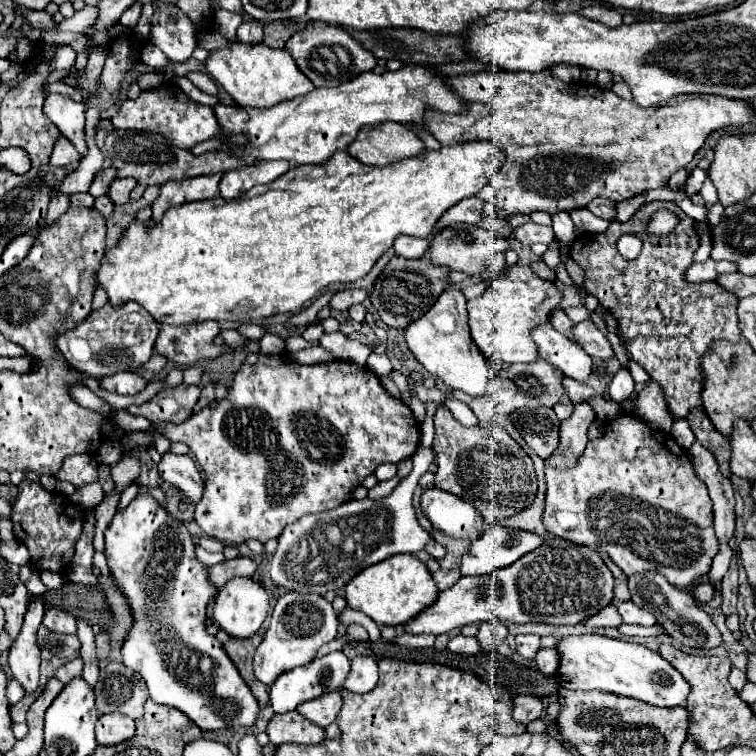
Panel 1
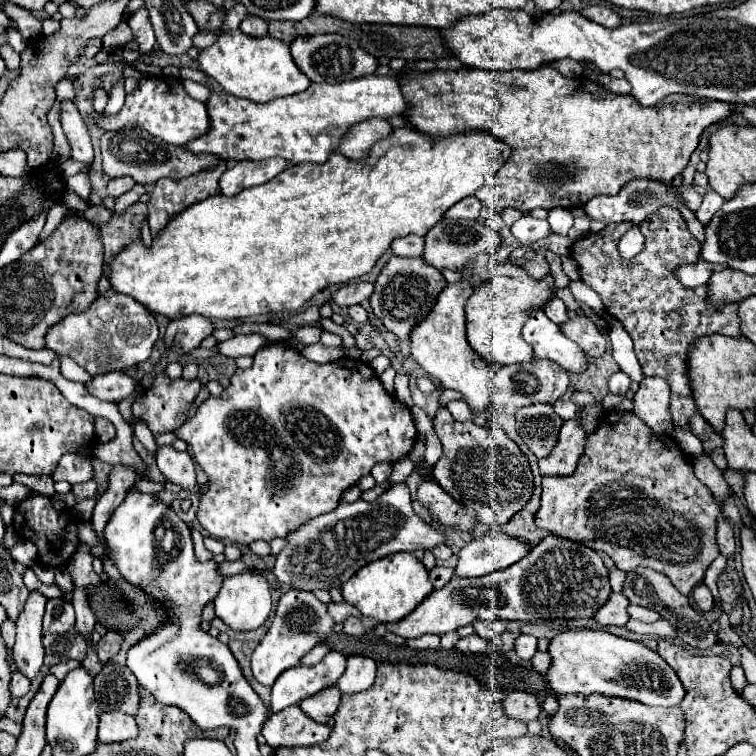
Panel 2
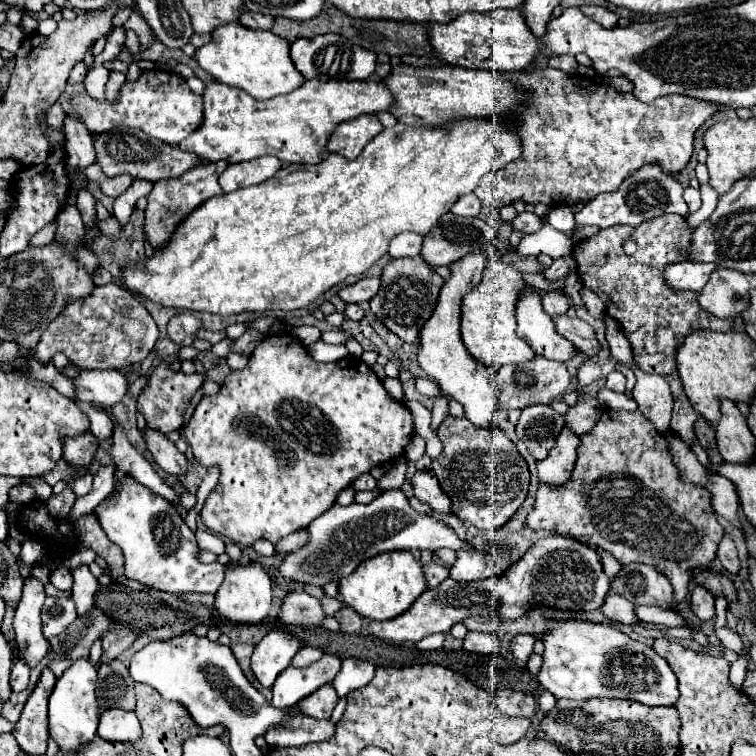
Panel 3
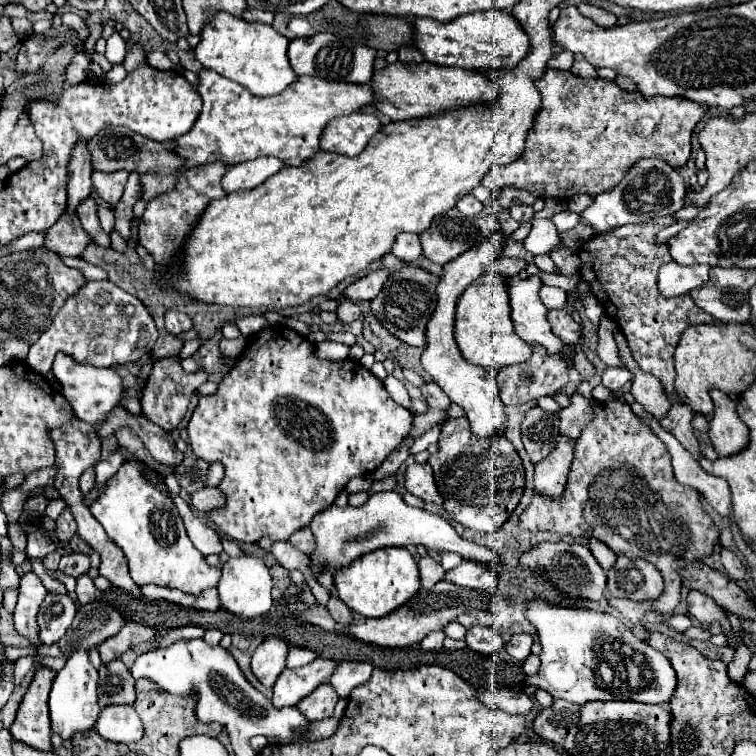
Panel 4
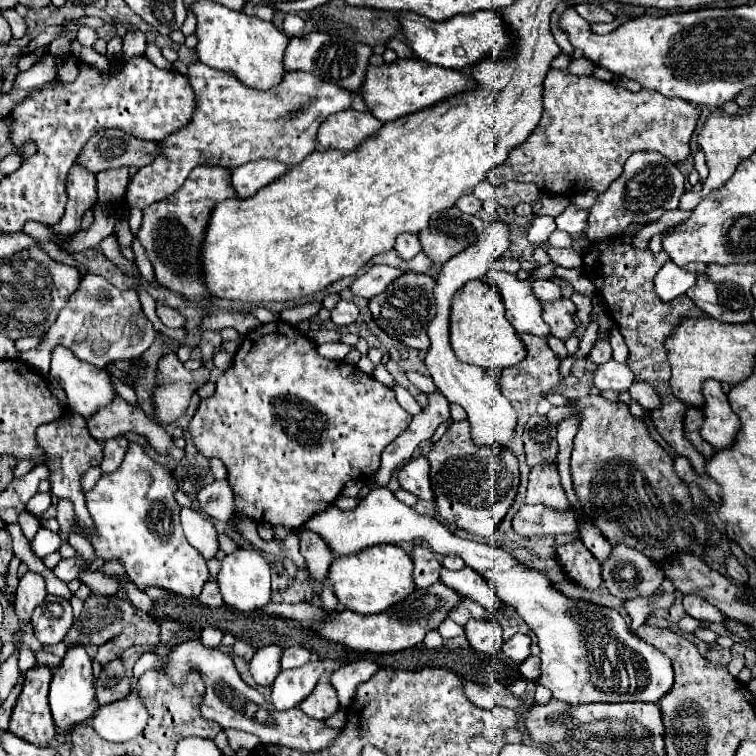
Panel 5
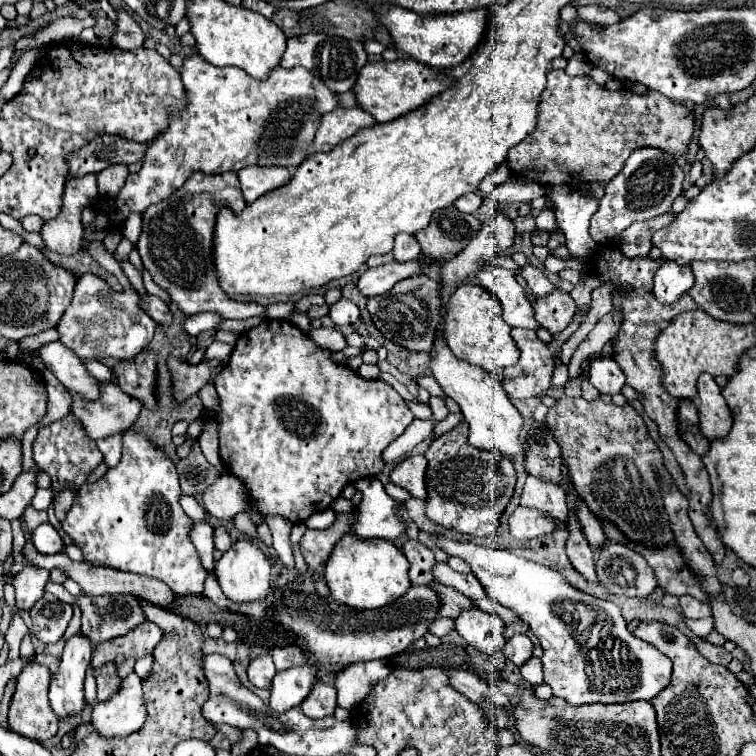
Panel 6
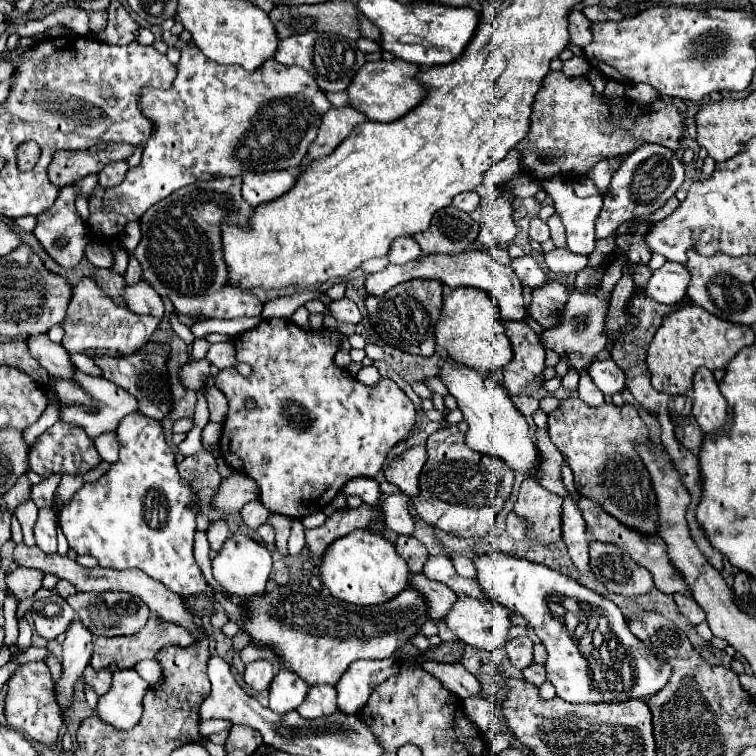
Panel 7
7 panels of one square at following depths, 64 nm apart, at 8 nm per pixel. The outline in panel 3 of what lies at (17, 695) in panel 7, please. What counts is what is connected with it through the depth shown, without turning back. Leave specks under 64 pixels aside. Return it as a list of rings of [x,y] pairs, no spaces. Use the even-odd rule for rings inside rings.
[[[44,668],[30,698],[24,704],[20,720],[16,722],[12,734],[20,748],[28,754],[46,754],[48,746],[48,696],[54,688],[56,676],[50,668]]]

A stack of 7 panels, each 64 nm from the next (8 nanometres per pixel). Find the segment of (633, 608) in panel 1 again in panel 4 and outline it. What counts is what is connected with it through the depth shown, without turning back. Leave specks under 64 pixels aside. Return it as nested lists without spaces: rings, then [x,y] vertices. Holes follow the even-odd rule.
[[[676,614],[676,616],[668,618],[668,622],[666,622],[666,624],[668,624],[668,626],[672,626],[672,628],[676,628],[678,632],[686,632],[686,630],[692,626],[692,620],[690,620],[688,616]]]

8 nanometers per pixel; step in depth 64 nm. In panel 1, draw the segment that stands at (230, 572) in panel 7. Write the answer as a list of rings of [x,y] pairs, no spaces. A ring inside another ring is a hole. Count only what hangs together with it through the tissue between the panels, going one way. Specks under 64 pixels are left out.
[[[232,578],[232,580],[228,580],[220,588],[220,592],[214,600],[214,618],[216,618],[218,626],[224,632],[228,632],[230,636],[236,636],[236,638],[250,638],[262,626],[268,612],[270,612],[270,598],[266,594],[266,588],[252,578]]]

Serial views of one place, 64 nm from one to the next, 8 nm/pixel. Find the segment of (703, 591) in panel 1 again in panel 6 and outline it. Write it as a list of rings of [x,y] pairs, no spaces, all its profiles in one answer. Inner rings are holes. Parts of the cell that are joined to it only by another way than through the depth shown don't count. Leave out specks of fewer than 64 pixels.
[[[680,596],[680,608],[682,608],[682,614],[692,620],[700,620],[700,618],[710,616],[710,608],[692,596]]]

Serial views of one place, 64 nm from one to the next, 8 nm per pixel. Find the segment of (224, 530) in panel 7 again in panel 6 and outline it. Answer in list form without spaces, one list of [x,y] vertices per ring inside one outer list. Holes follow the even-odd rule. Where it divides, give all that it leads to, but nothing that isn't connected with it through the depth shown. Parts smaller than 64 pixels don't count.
[[[218,526],[218,528],[214,528],[214,546],[216,546],[216,550],[220,550],[220,552],[226,552],[226,550],[230,548],[230,544],[232,544],[232,540],[230,540],[230,534],[228,534],[228,530],[226,530],[224,526]]]

